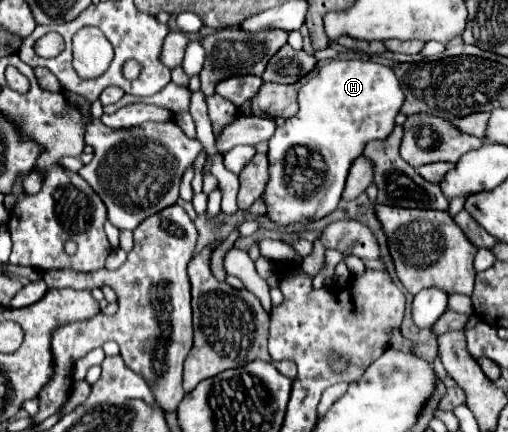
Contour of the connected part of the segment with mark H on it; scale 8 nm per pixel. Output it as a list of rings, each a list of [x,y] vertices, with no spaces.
[[[332,60],[322,66],[318,74],[312,74],[308,82],[298,92],[300,110],[296,116],[276,128],[274,136],[268,140],[268,160],[270,160],[270,180],[262,194],[266,204],[266,216],[276,226],[308,224],[320,220],[338,208],[346,174],[354,158],[362,154],[362,148],[370,140],[386,138],[394,128],[394,118],[404,102],[400,82],[392,68],[372,62],[372,60]]]

